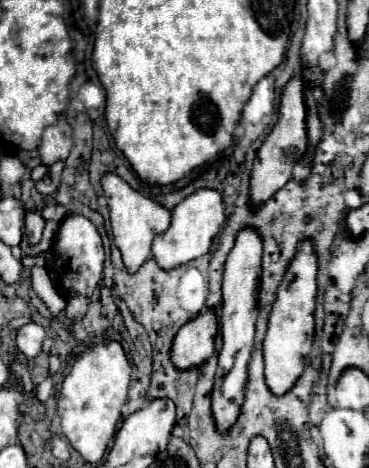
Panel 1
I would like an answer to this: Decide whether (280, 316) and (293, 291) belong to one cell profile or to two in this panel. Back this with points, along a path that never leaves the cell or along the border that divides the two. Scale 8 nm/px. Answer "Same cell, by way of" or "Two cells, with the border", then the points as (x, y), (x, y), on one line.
Same cell, by way of (285, 303)

